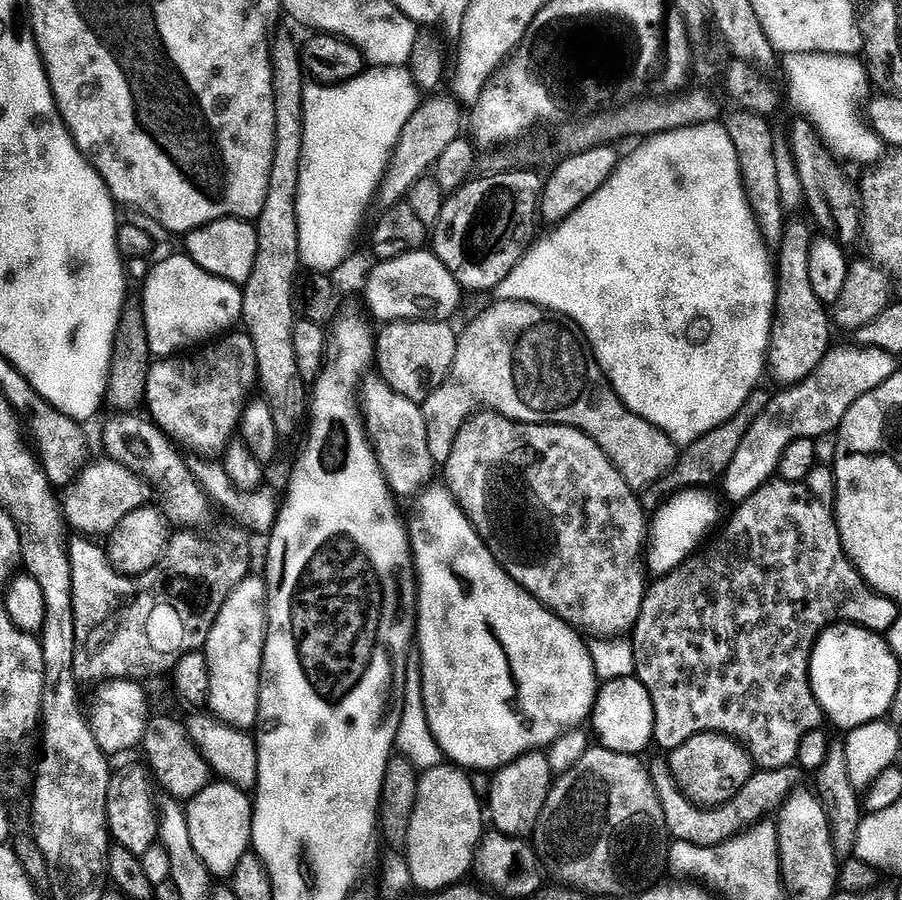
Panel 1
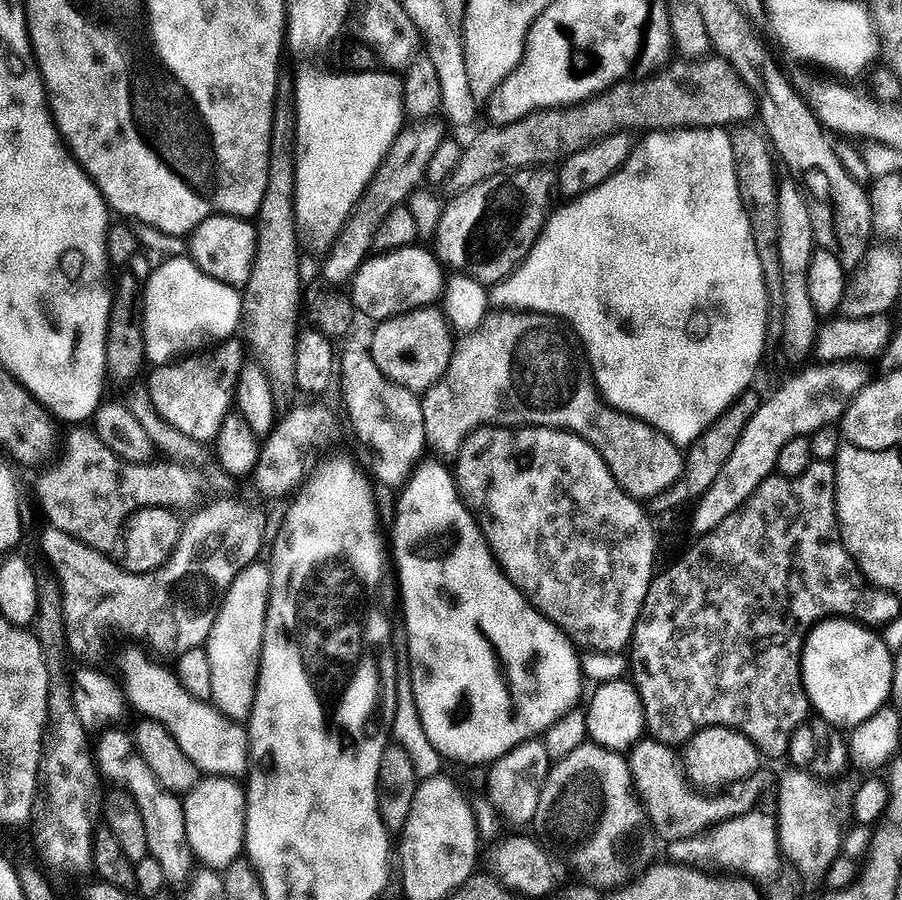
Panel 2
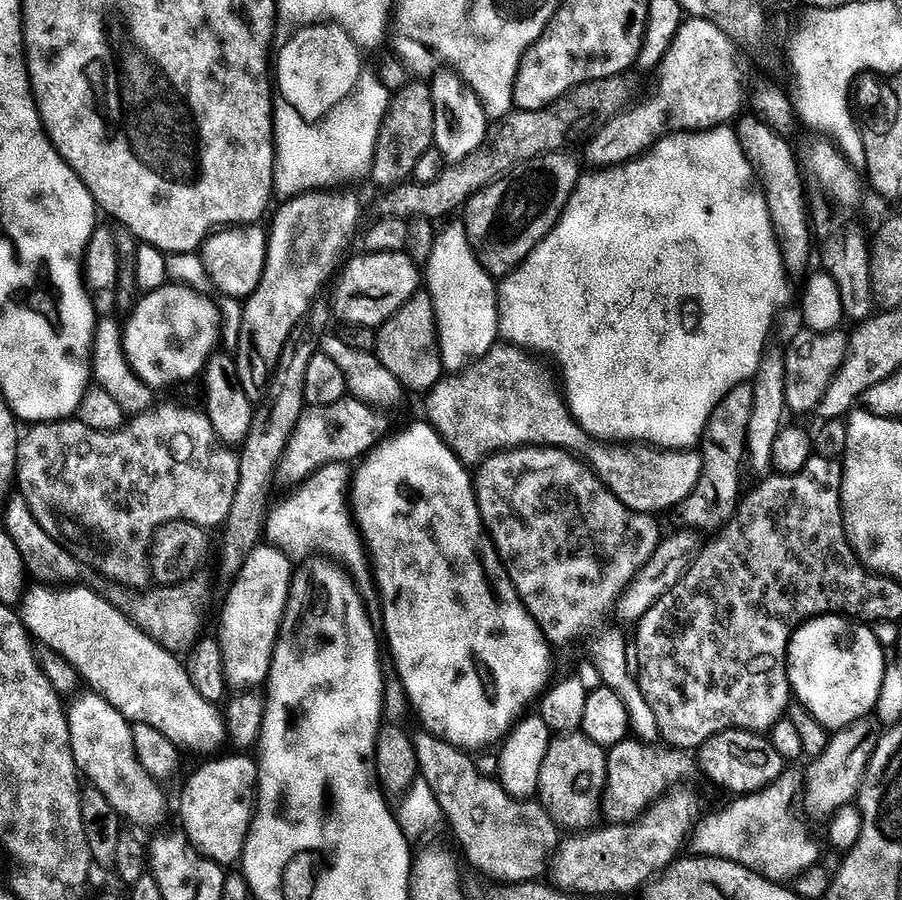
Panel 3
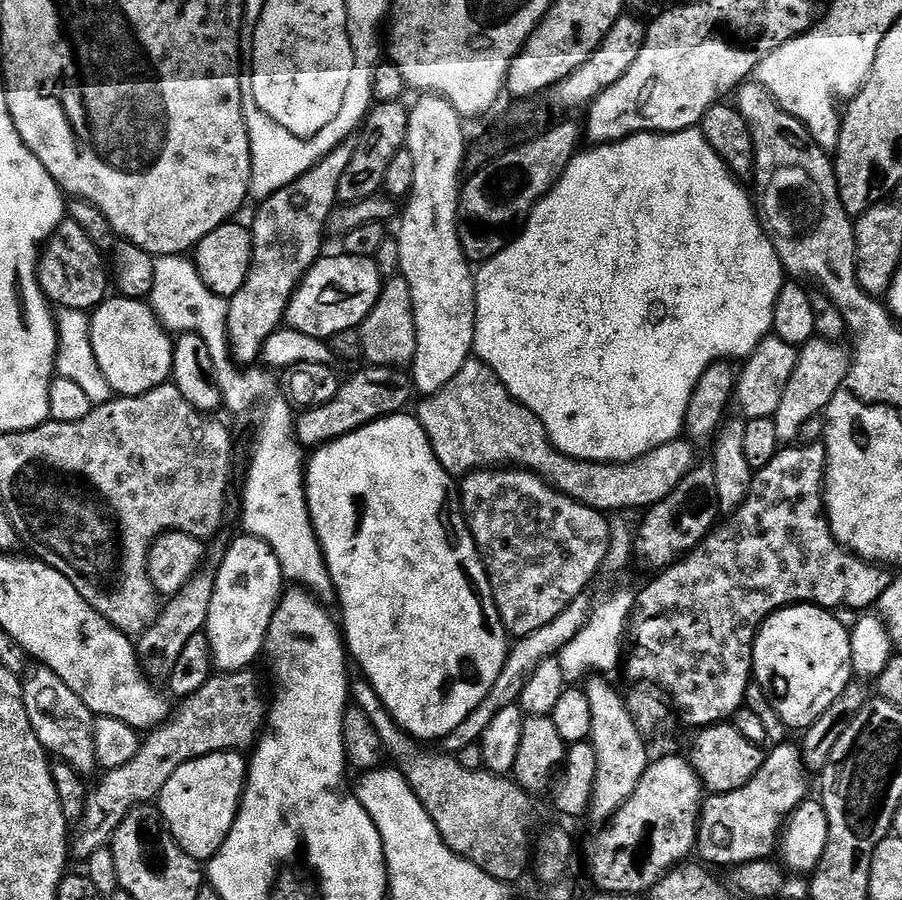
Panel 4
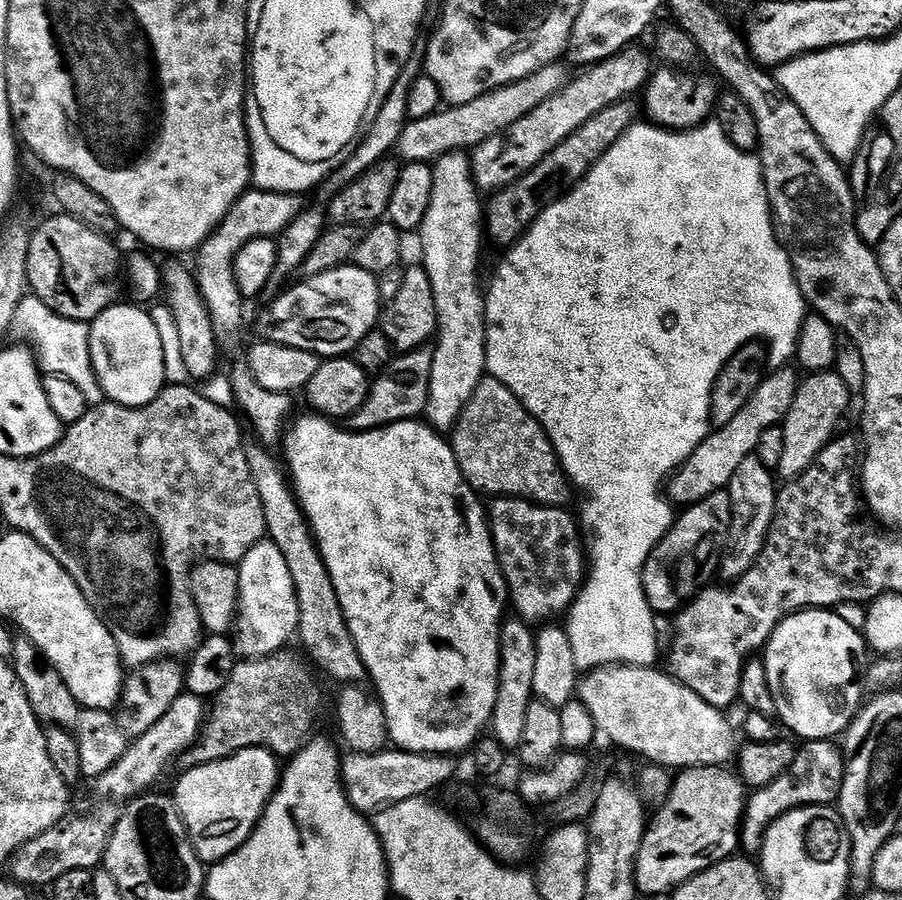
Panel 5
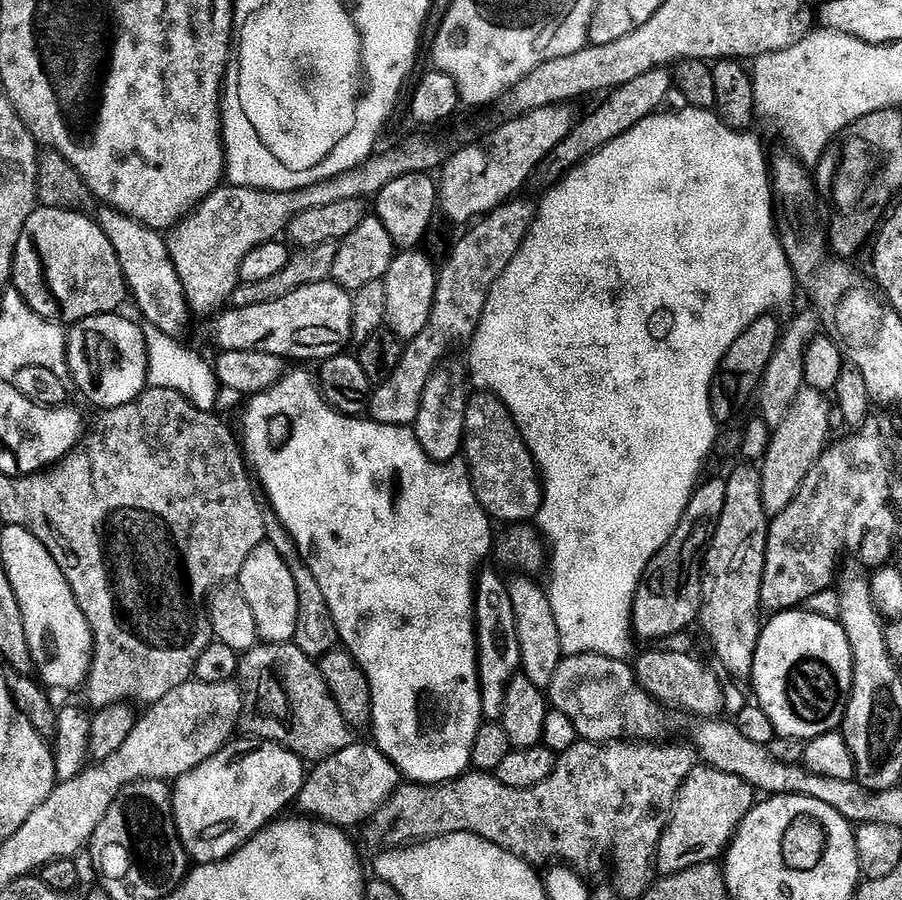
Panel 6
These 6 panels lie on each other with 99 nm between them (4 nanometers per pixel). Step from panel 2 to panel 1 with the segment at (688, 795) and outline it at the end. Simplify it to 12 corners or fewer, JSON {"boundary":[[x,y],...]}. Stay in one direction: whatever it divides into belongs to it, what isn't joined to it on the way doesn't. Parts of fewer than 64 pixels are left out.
{"boundary":[[796,766],[753,771],[726,803],[697,806],[665,774],[654,796],[673,841],[714,847],[779,813]]}

